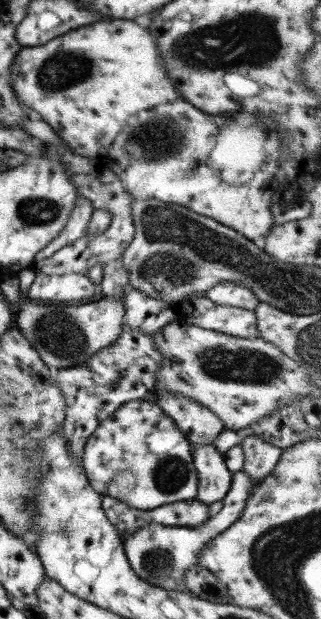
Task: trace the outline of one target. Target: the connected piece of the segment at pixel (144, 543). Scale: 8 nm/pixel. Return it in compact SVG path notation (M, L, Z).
M242 470L233 473L231 478L229 490L221 500L222 507L203 524L191 528L147 523L122 538L125 558L141 580L165 590L187 590L184 583L185 571L198 564L200 550L207 542L235 522L245 506L249 490L255 484Z

